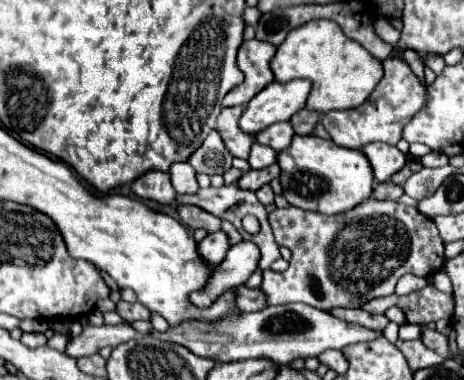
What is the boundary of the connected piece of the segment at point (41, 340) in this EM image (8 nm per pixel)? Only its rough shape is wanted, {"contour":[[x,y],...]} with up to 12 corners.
{"contour":[[24,332],[20,342],[38,348],[46,344],[44,334]]}

